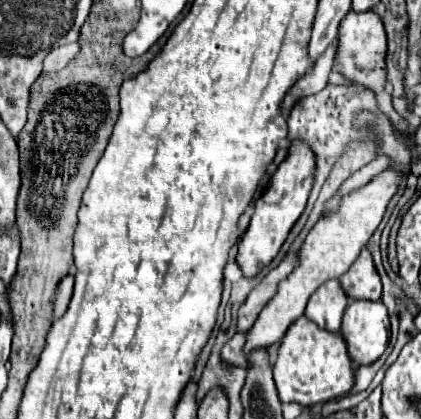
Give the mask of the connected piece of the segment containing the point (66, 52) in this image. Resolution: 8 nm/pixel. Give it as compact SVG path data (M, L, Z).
M70 43L70 45L52 49L48 57L44 59L44 71L60 71L62 67L68 65L70 59L76 57L76 53L78 53L78 43Z

